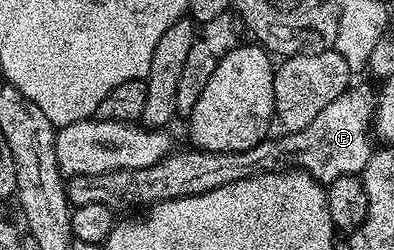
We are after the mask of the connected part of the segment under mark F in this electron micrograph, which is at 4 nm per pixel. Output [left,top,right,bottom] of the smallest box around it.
[66,84,376,211]

